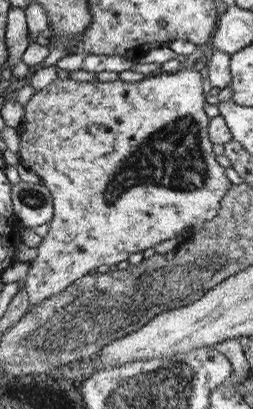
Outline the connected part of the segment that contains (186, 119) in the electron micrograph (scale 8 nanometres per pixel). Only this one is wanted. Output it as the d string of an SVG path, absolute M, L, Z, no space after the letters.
M193 58L183 70L175 73L160 72L153 77L145 78L139 82L125 82L121 79L115 81L79 82L66 77L51 82L40 92L36 92L25 106L24 123L17 129L20 135L21 147L18 148L20 164L35 173L41 183L50 190L54 204L54 217L49 223L49 233L43 238L41 246L37 248L38 254L30 263L30 269L25 279L27 294L29 294L30 308L33 304L41 304L47 298L59 294L67 286L91 272L91 270L105 270L111 264L118 264L127 260L130 254L143 252L147 248L175 239L178 235L190 228L196 228L214 219L219 213L221 201L232 185L226 176L226 169L217 163L213 152L213 143L208 138L210 119L204 112L206 95L202 92L202 77L195 68Z

